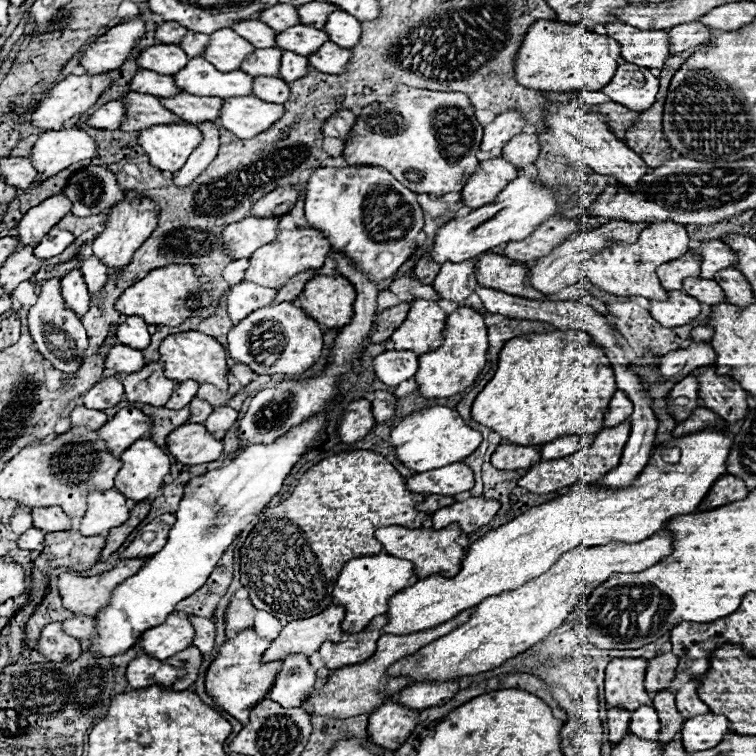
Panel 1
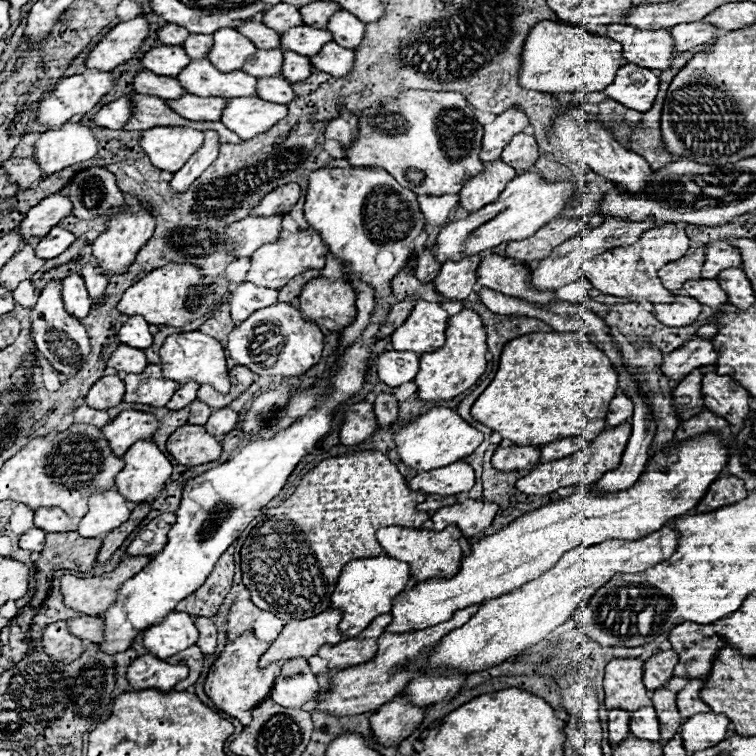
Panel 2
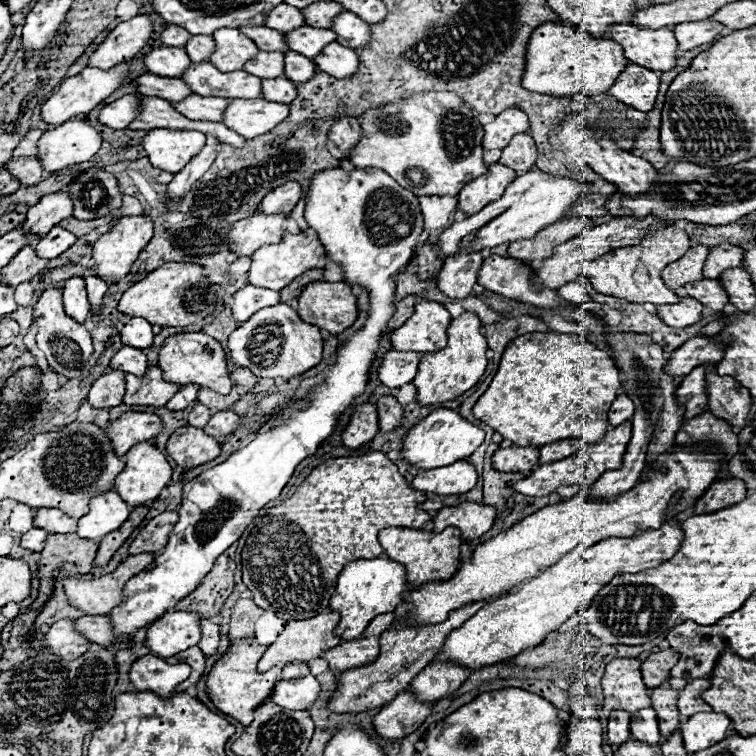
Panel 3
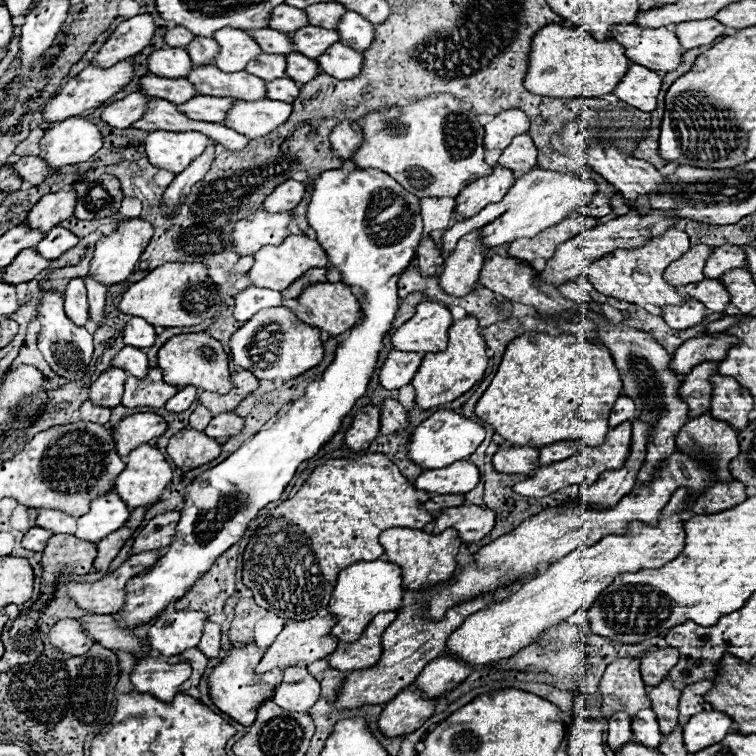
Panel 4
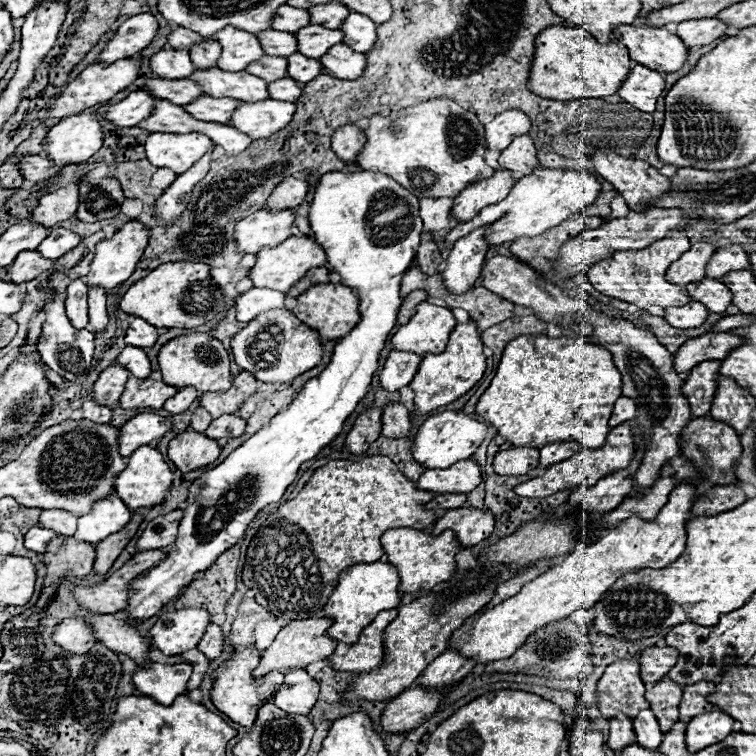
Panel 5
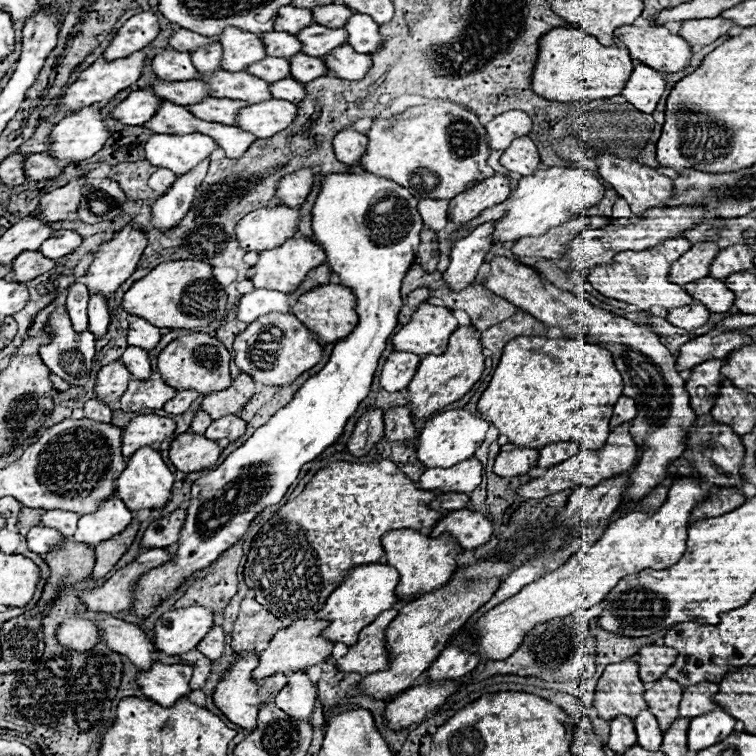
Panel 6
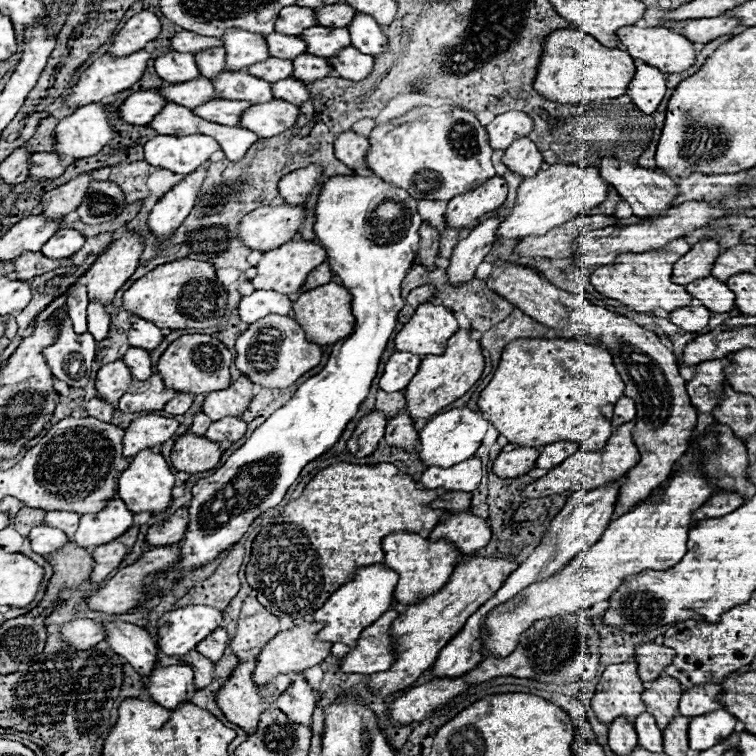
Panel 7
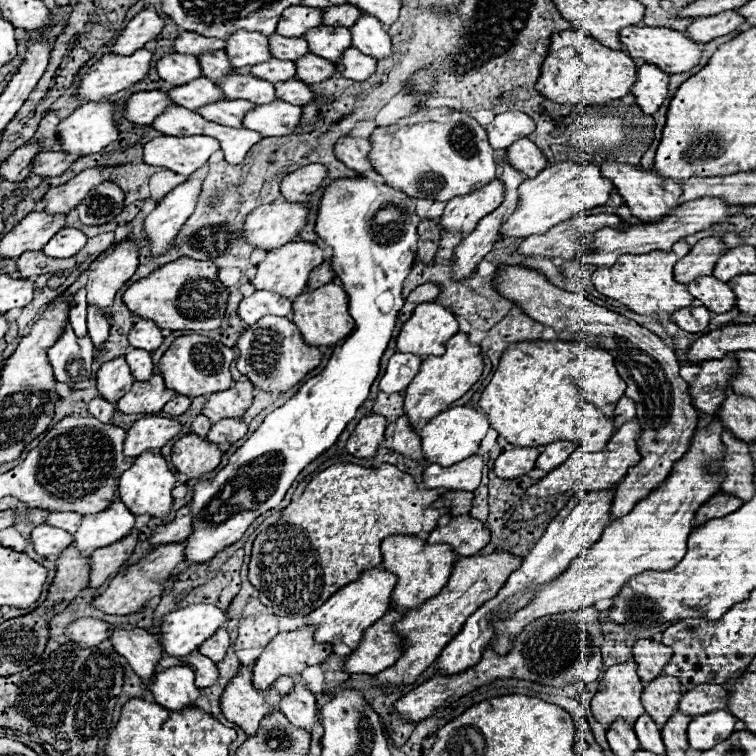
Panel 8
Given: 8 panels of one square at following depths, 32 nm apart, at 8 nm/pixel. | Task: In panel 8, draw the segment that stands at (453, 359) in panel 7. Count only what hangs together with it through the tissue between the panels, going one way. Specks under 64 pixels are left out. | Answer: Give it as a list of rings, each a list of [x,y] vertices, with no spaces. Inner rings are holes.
[[[466,332],[454,334],[446,344],[446,354],[428,356],[422,360],[418,376],[408,384],[404,392],[404,412],[410,418],[410,424],[416,428],[422,420],[428,422],[436,418],[480,380],[482,370],[484,370],[484,358],[480,354],[480,346],[472,344]]]

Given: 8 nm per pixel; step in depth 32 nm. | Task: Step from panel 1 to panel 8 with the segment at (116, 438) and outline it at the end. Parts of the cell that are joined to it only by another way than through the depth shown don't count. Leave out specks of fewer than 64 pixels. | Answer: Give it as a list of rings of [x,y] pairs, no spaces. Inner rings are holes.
[[[144,416],[136,420],[126,432],[124,454],[138,456],[144,450],[162,448],[168,440],[172,440],[180,432],[180,422],[162,416]]]

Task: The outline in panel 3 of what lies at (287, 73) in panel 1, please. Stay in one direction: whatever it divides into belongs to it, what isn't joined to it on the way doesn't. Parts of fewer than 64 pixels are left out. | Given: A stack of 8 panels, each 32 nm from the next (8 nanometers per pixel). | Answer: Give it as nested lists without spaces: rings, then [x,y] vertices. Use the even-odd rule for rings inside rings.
[[[296,52],[284,54],[284,76],[292,82],[306,82],[316,74],[314,62],[306,60],[306,56],[298,56]]]

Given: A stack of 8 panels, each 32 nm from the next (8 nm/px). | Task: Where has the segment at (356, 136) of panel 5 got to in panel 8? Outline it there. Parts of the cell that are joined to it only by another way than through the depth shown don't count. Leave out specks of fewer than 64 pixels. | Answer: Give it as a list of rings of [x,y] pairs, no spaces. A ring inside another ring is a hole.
[[[346,134],[346,136],[342,136],[342,140],[336,142],[334,152],[348,168],[352,168],[356,172],[372,170],[372,166],[368,162],[368,154],[370,154],[368,138],[356,138],[356,136]]]

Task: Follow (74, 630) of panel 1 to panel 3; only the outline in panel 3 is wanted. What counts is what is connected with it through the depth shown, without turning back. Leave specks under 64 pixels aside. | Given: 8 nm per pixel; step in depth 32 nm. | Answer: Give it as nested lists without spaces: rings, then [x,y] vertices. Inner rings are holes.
[[[82,616],[74,620],[74,630],[82,636],[86,636],[86,640],[96,642],[96,644],[110,644],[112,642],[112,632],[110,632],[110,624],[106,616]]]

